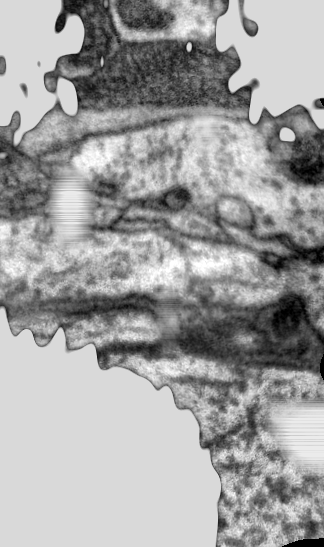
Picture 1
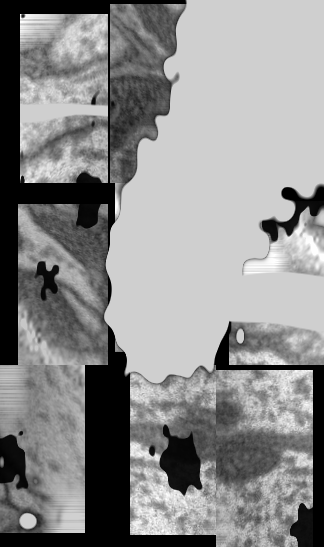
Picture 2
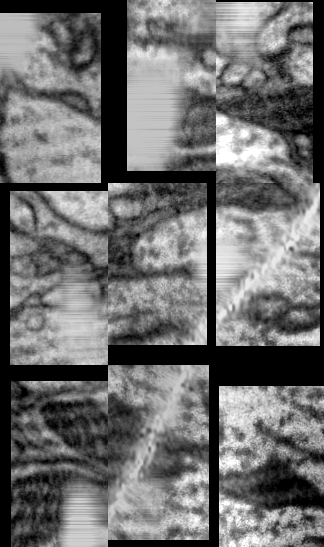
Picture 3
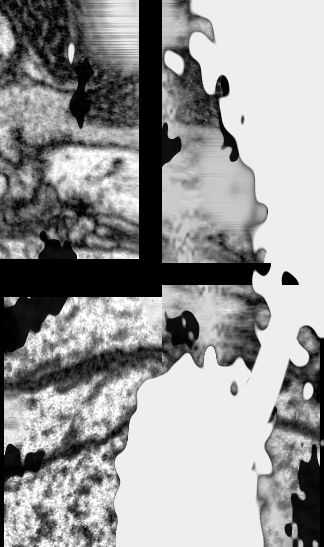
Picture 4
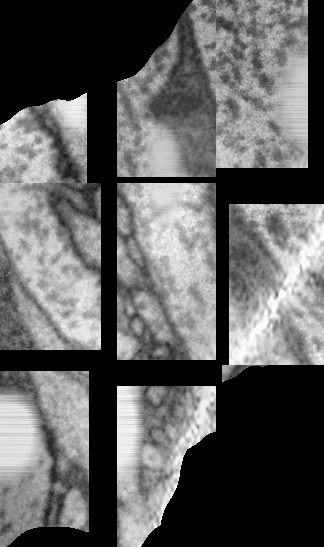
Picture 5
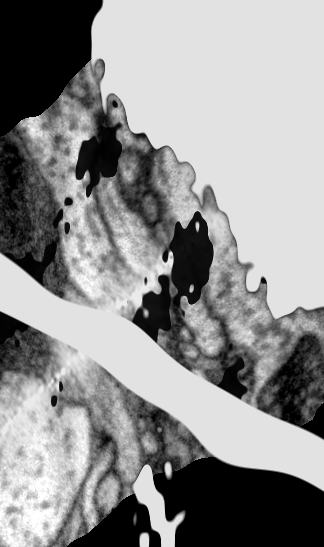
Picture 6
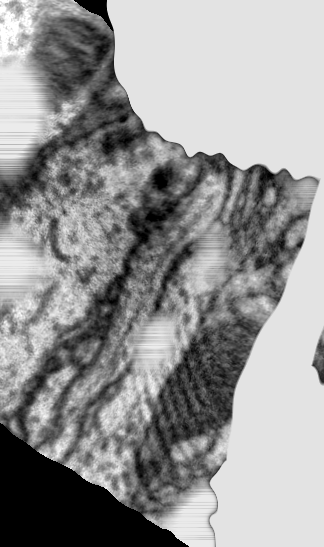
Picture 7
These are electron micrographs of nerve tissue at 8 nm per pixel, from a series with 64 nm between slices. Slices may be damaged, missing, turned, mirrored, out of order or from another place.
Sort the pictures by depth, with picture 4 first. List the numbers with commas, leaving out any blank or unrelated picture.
4, 1, 5, 6, 7, 2, 3

